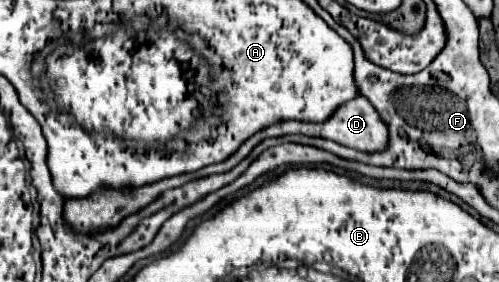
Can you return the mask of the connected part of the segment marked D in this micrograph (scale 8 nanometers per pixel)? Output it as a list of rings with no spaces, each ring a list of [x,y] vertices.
[[[360,96],[340,106],[338,112],[328,122],[324,122],[324,138],[356,148],[360,152],[380,152],[388,148],[388,126],[384,126],[384,120],[380,120],[380,114],[372,108],[372,104]]]

